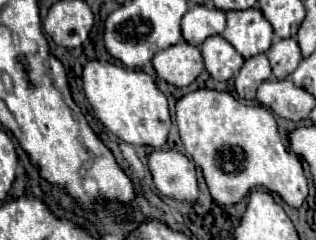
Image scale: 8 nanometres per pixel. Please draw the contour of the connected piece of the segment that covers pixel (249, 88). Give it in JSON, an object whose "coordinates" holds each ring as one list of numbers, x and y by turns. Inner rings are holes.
{"coordinates":[[259,54,255,58,245,60,243,68,239,70,239,74,235,78,235,90,241,98,253,100,257,88,271,78,273,78,273,72,271,72,269,60,265,58,265,54]]}

